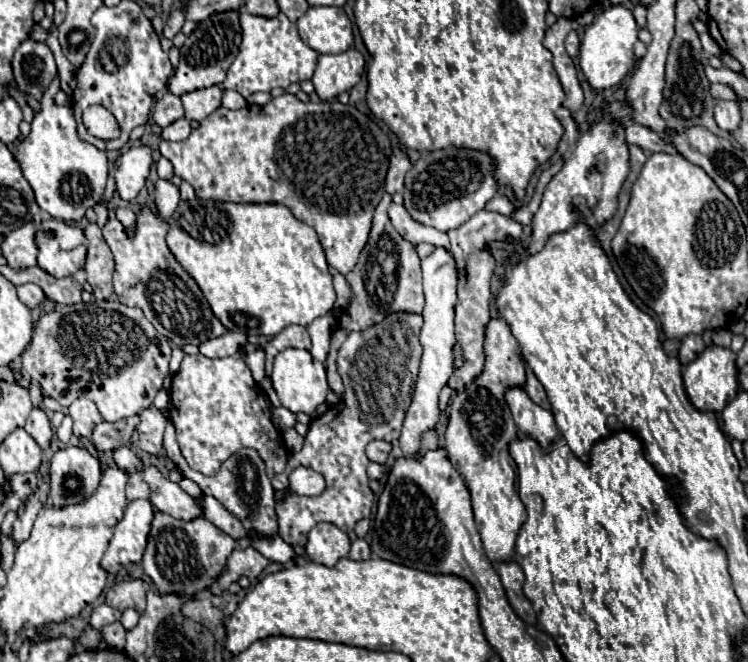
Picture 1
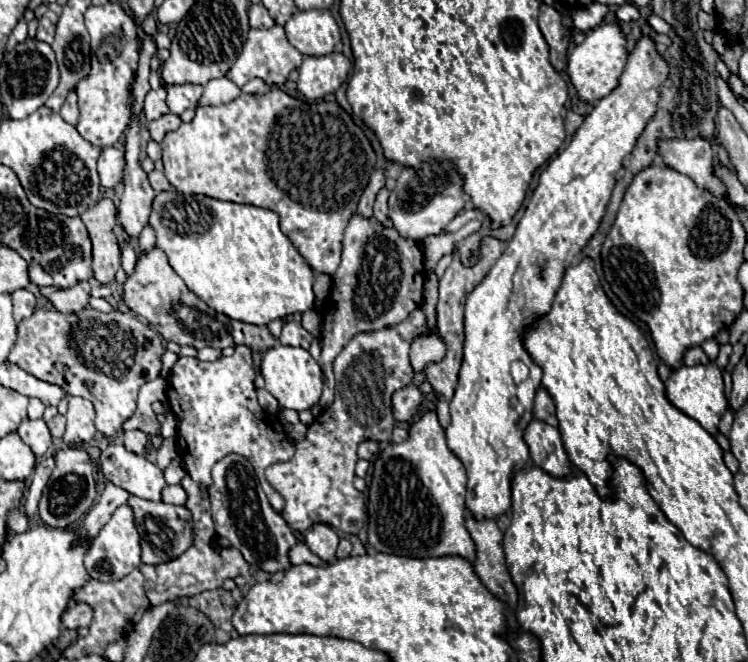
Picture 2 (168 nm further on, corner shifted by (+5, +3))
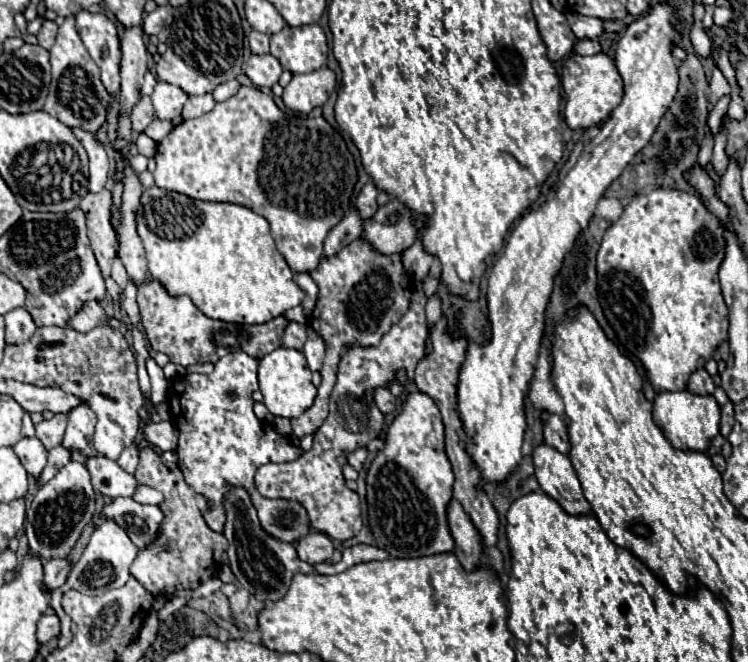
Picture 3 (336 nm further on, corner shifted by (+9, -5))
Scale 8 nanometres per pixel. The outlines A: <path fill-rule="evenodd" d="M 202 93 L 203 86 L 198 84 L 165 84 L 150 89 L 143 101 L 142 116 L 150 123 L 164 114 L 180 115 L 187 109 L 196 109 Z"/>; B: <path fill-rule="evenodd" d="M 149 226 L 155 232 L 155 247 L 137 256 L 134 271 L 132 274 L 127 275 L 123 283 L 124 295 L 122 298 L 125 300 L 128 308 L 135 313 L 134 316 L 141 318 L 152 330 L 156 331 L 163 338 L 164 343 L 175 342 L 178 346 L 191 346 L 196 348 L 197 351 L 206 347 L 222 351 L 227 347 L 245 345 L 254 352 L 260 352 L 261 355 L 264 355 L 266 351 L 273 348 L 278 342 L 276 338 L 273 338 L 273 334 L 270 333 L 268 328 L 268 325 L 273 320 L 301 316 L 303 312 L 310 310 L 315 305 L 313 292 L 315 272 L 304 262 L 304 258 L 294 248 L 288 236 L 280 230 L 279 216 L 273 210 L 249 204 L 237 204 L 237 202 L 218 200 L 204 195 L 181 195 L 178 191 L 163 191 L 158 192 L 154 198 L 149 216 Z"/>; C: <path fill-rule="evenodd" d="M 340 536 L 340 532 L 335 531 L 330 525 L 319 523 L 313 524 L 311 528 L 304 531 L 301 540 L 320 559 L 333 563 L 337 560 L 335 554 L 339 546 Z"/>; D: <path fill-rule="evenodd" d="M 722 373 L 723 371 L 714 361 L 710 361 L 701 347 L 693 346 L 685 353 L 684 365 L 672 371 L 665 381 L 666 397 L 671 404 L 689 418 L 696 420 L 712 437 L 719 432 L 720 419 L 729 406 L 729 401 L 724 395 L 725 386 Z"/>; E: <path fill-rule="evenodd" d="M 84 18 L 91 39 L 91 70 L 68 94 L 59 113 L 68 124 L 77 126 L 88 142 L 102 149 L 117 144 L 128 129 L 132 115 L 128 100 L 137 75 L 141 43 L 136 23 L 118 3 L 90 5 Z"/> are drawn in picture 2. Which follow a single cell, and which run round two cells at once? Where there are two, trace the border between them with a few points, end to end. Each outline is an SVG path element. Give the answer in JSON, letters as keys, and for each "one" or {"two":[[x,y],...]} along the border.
{"A":{"two":[[164,85],[165,103],[169,112]]},"B":{"two":[[155,247],[163,252],[185,285],[212,308],[237,320],[267,325]]},"C":"one","D":{"two":[[709,360],[705,364],[684,365]]},"E":{"two":[[75,91],[79,110],[77,125]]}}

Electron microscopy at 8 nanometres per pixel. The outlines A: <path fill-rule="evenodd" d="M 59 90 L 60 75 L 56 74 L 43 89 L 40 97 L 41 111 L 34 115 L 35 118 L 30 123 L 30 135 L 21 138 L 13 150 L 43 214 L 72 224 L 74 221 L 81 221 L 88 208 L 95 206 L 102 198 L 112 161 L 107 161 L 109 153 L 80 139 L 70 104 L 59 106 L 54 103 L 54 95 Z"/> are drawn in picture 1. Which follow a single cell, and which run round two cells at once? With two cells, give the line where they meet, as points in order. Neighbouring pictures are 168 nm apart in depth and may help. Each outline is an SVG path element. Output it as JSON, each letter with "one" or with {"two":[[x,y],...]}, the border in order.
{"A":"one"}

